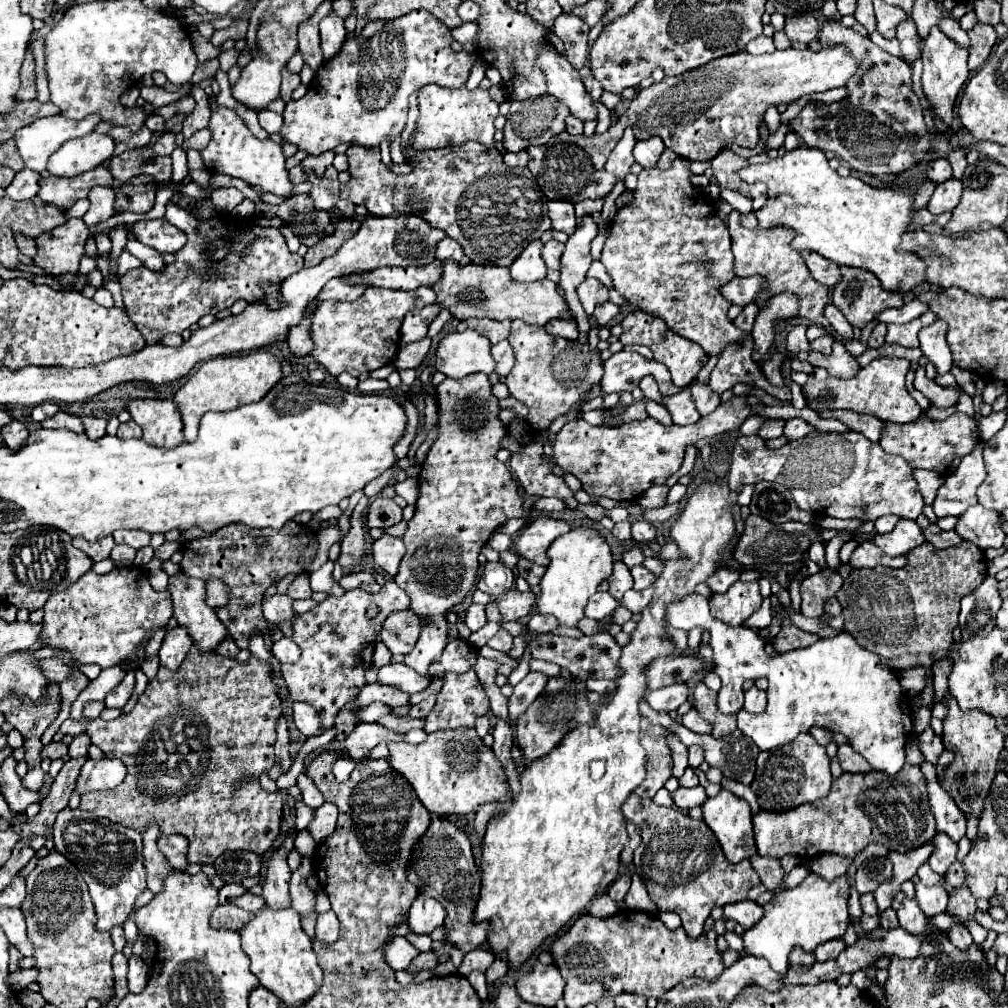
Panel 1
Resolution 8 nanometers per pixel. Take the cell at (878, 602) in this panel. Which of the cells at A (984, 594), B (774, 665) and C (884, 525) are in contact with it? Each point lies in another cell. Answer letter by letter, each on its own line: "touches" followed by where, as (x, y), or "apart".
A: touches (968, 594)
B: touches (863, 646)
C: apart

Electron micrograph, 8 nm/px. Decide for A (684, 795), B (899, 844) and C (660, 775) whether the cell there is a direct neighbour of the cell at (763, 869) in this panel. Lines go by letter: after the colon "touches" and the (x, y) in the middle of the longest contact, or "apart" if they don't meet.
A: apart
B: touches (769, 856)
C: apart

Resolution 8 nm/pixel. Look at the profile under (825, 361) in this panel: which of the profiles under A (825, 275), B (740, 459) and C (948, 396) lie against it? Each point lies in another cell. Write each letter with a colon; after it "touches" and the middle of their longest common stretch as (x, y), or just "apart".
A: apart
B: apart
C: apart

